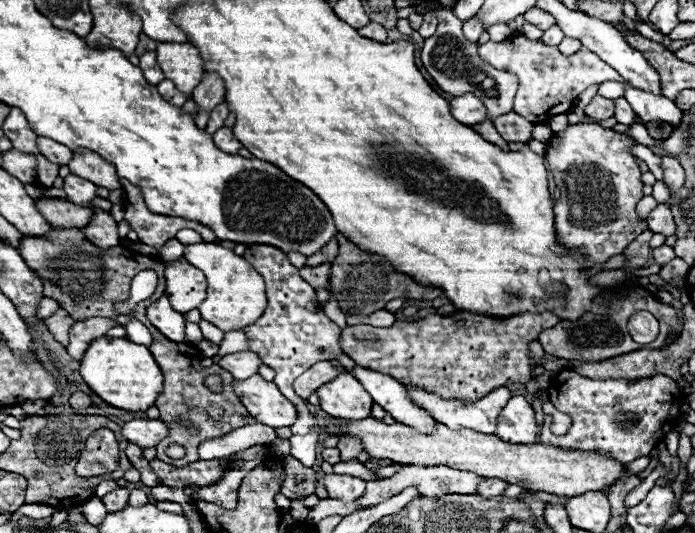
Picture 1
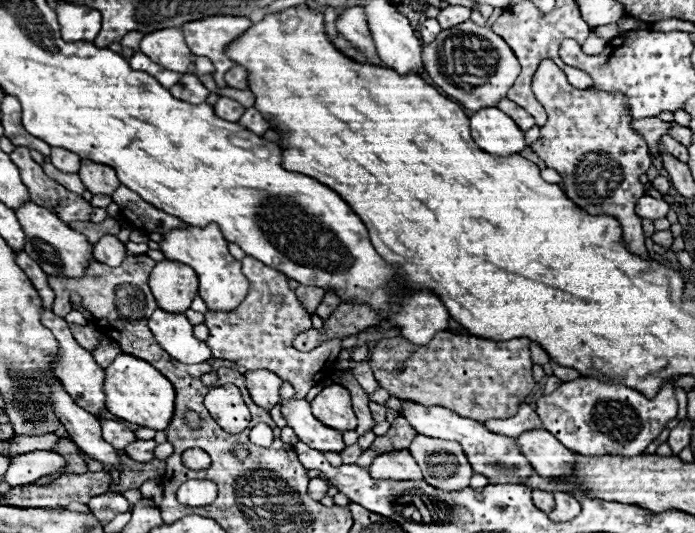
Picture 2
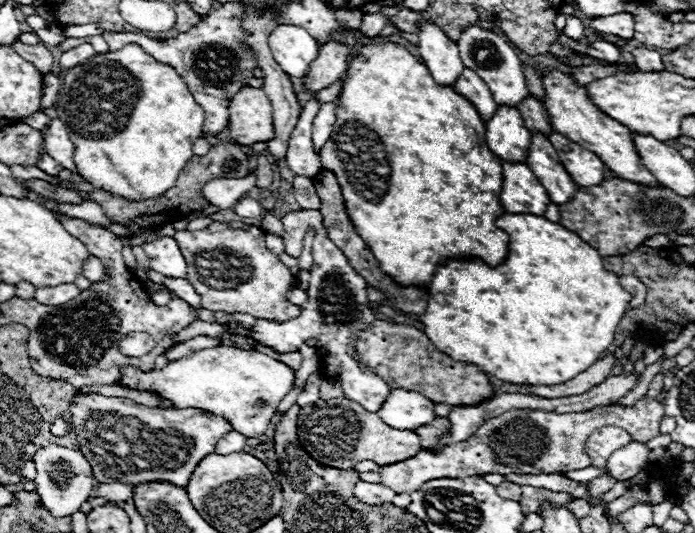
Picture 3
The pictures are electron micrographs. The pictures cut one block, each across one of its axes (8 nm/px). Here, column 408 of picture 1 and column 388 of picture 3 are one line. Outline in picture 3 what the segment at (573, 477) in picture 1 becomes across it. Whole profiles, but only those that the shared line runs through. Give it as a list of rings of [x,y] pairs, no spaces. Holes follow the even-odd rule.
[[[348,398],[316,400],[302,406],[298,416],[298,438],[312,458],[324,466],[340,470],[348,470],[362,460],[386,466],[388,462],[414,458],[422,450],[420,438],[414,430],[392,430],[380,420],[376,412],[368,412],[358,402]]]

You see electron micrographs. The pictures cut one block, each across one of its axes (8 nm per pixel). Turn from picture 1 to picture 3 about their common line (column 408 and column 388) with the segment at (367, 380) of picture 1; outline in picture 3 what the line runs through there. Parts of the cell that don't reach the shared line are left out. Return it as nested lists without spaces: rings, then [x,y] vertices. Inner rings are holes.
[[[390,390],[388,402],[384,402],[378,414],[396,430],[416,430],[436,418],[434,406],[428,398],[406,390]]]

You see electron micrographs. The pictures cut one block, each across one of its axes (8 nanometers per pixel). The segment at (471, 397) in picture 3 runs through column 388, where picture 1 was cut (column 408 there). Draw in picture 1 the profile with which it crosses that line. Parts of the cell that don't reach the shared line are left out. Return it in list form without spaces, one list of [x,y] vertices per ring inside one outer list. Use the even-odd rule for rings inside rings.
[[[454,312],[452,316],[430,314],[416,322],[396,320],[390,328],[374,328],[368,324],[348,326],[340,334],[342,350],[362,368],[386,374],[398,382],[414,388],[422,388],[440,398],[456,398],[462,402],[476,402],[490,394],[490,390],[508,386],[508,384],[526,384],[530,382],[532,358],[528,360],[528,344],[540,336],[542,330],[556,326],[560,320],[554,314],[522,314],[512,318],[490,318],[472,312]]]

